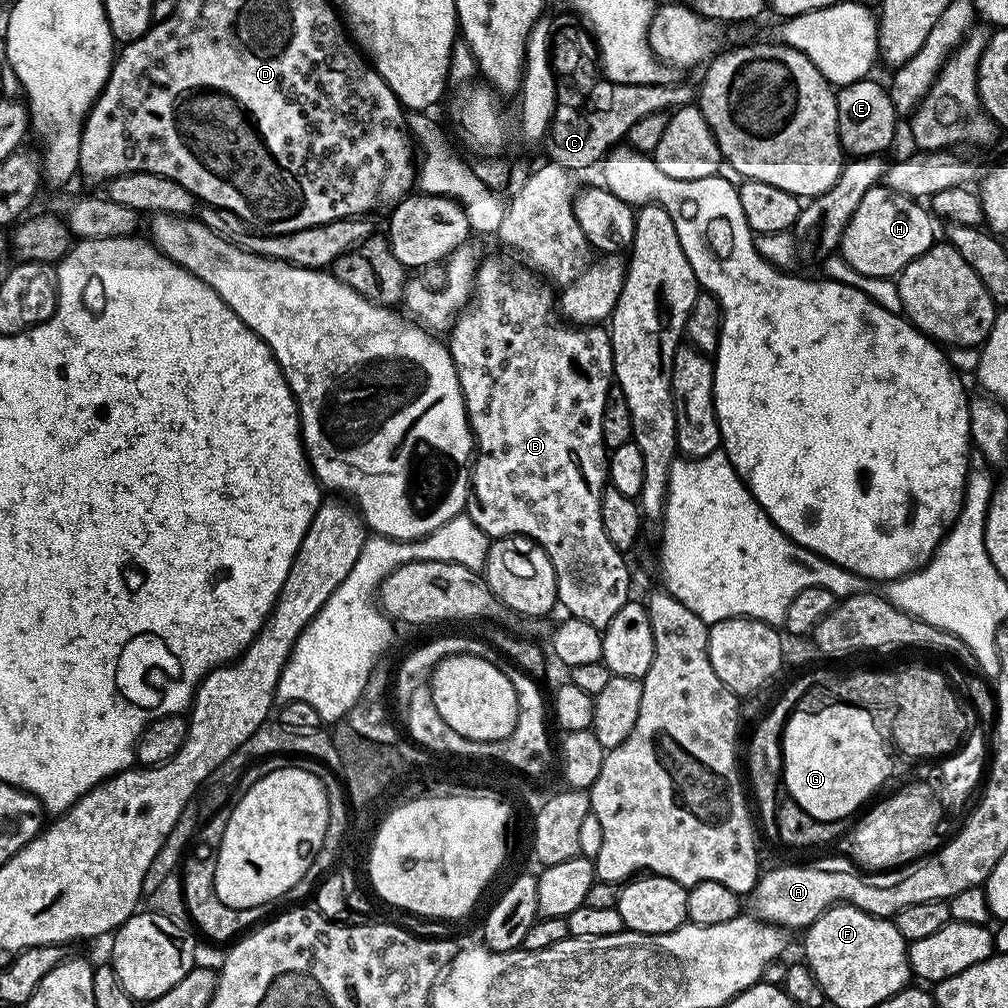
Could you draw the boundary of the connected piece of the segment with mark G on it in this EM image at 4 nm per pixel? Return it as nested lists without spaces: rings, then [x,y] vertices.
[[[830,702],[817,712],[800,711],[793,711],[788,717],[788,723],[784,725],[783,787],[787,795],[798,802],[802,810],[806,810],[806,814],[819,820],[848,820],[851,812],[859,813],[887,782],[894,761],[889,741],[876,717],[861,705]]]

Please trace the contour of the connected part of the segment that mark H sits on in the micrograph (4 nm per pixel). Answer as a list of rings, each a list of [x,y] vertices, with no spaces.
[[[877,186],[858,202],[858,210],[854,210],[854,218],[850,218],[842,234],[838,252],[858,274],[892,278],[932,248],[937,239],[932,223],[933,217],[923,203],[911,196],[898,196],[886,186]]]

